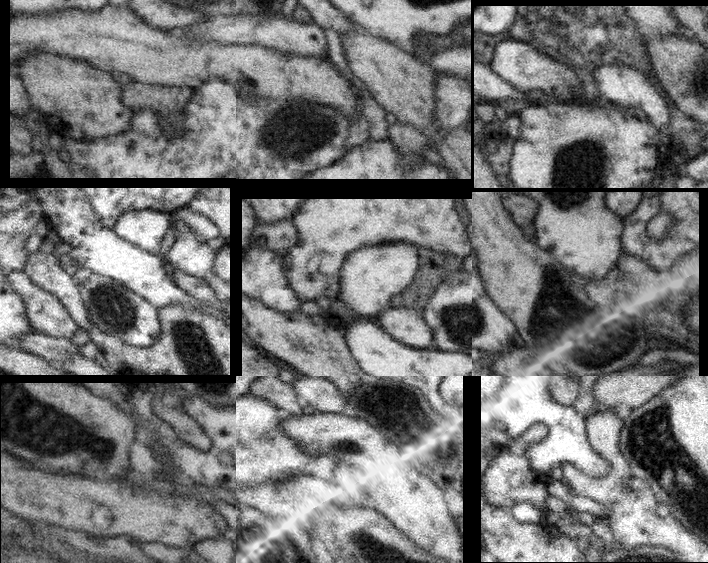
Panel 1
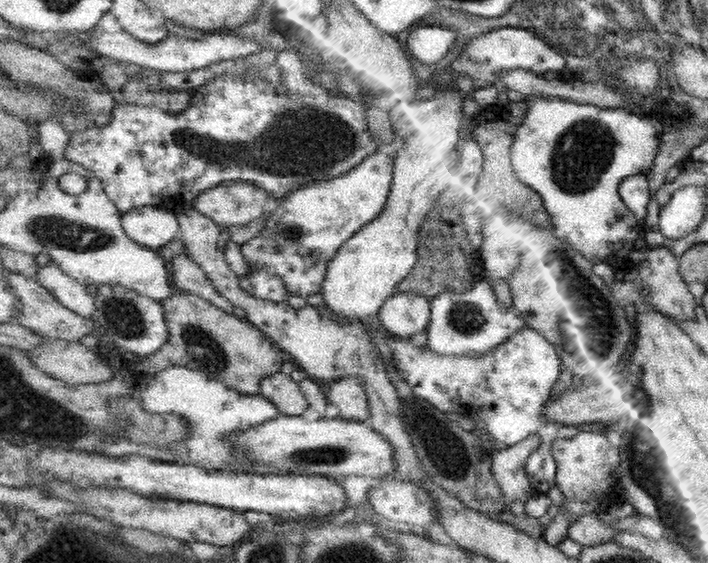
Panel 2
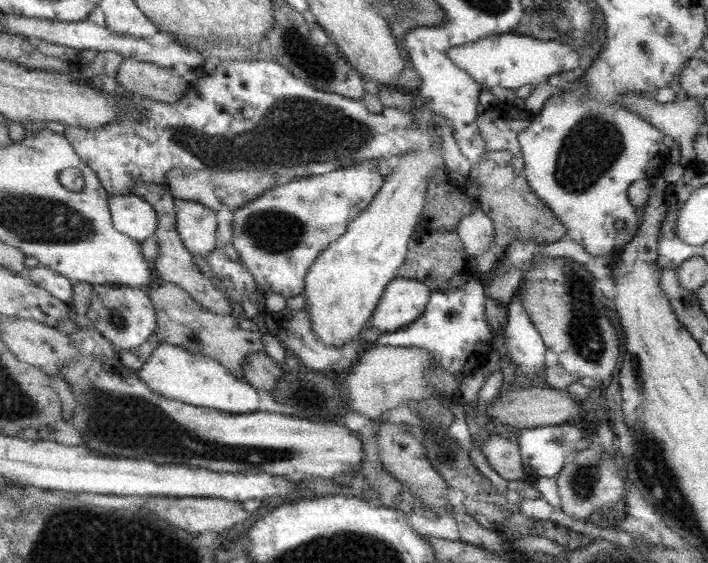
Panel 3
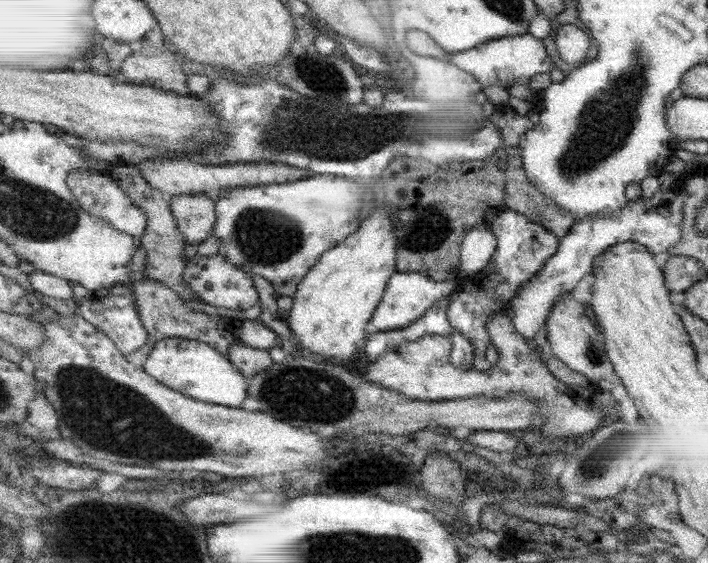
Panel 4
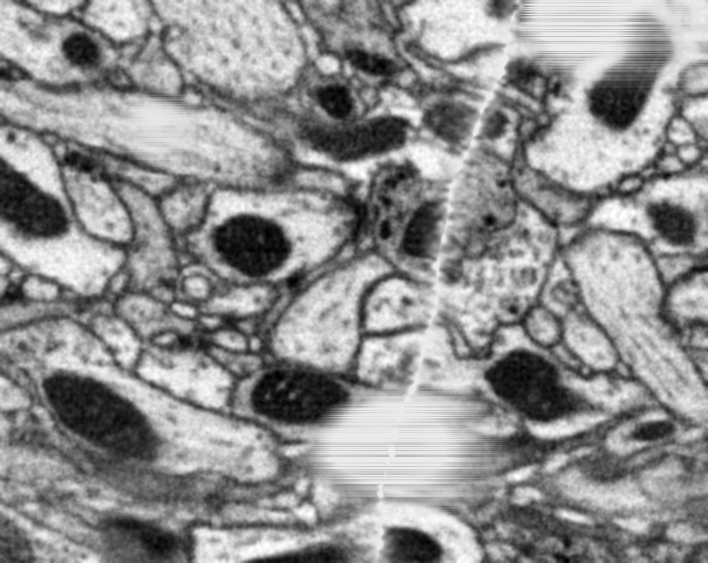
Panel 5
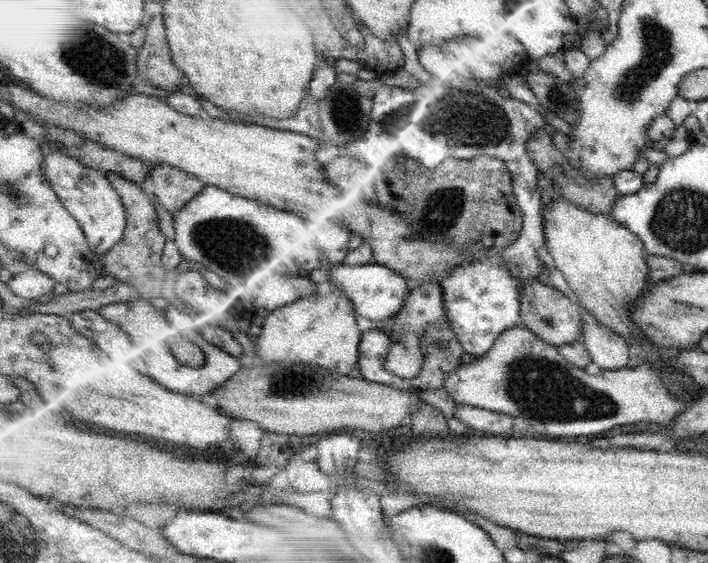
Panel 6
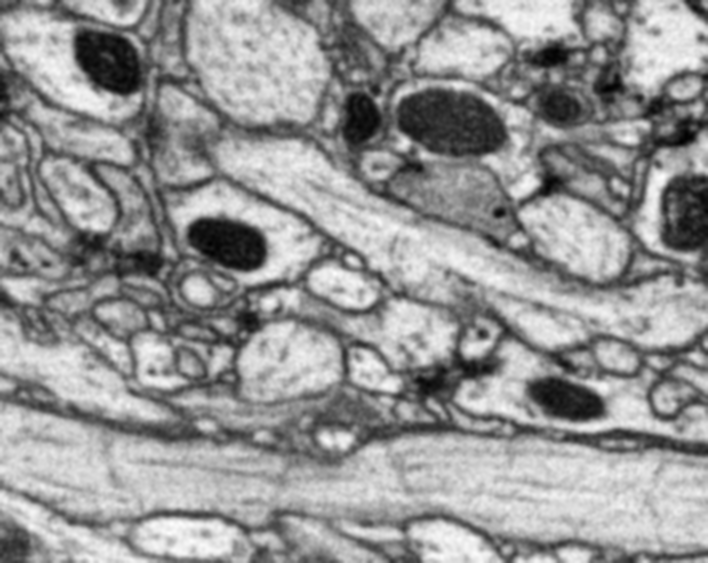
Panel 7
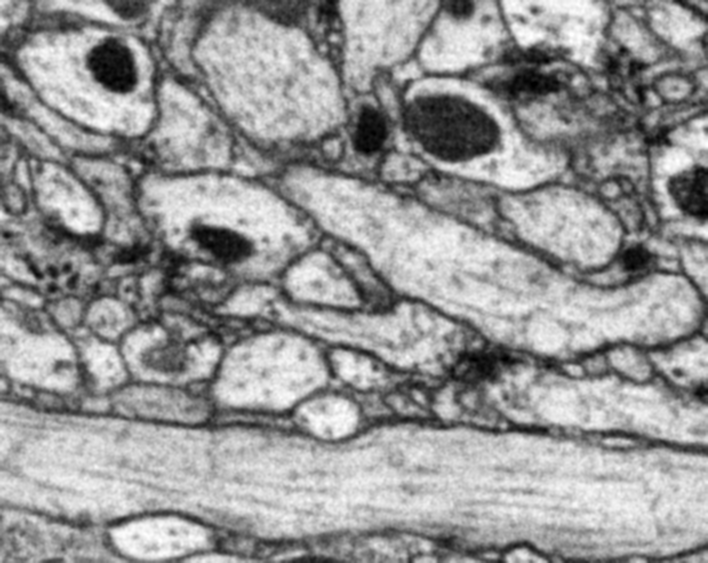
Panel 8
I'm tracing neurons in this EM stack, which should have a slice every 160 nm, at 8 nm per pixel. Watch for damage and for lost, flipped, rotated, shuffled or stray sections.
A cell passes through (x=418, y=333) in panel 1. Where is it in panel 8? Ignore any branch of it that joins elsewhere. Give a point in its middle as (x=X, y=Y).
(x=317, y=279)

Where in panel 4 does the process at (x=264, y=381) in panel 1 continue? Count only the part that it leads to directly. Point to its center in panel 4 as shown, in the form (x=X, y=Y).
(x=250, y=361)

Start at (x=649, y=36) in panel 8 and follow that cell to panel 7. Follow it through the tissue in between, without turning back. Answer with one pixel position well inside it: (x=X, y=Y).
(x=601, y=22)

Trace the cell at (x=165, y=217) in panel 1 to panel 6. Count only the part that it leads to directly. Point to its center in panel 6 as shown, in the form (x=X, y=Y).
(x=86, y=193)

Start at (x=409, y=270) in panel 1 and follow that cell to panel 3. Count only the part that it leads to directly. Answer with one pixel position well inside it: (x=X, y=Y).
(x=344, y=287)

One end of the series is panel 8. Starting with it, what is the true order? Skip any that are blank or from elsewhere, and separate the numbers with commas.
8, 7, 6, 5, 4, 3, 2, 1

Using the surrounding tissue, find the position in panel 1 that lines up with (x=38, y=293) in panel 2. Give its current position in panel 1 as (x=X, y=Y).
(x=22, y=289)

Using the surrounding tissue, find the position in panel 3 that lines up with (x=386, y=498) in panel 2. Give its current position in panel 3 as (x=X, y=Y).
(x=381, y=492)

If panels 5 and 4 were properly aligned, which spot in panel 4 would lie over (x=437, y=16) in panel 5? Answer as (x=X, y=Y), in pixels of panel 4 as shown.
(x=439, y=10)

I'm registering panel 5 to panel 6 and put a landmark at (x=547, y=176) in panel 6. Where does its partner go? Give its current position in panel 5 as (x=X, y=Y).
(x=544, y=174)

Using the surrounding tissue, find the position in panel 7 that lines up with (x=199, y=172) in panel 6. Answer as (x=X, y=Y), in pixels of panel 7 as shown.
(x=204, y=168)

